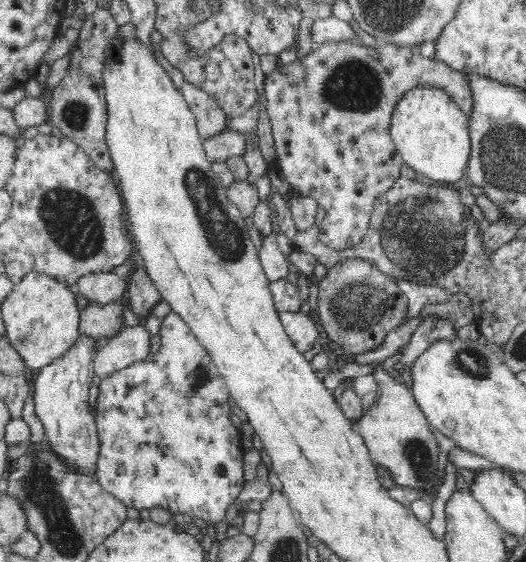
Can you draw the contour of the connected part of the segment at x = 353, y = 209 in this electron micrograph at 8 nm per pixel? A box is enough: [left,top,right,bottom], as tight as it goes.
[264,42,474,250]

